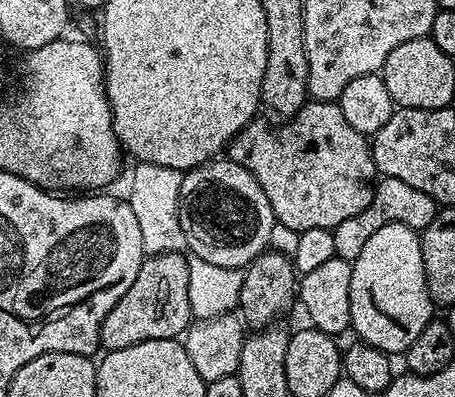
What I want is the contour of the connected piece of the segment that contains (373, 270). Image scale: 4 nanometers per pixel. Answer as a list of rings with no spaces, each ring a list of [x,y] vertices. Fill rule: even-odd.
[[[387,224],[387,228],[379,228],[371,240],[359,252],[359,256],[351,263],[351,320],[349,321],[352,333],[360,341],[379,348],[390,356],[404,355],[405,351],[415,344],[419,332],[427,328],[427,324],[434,321],[435,303],[427,288],[427,276],[423,268],[423,248],[421,235],[407,224]]]

